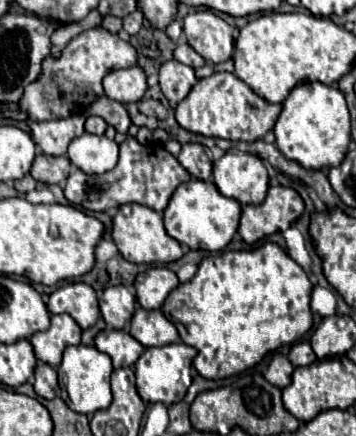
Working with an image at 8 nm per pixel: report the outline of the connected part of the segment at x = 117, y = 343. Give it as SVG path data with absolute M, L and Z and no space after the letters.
M104 329L96 335L94 345L110 355L114 369L130 367L136 363L138 355L142 355L144 345L138 343L128 331L116 331L116 329Z

